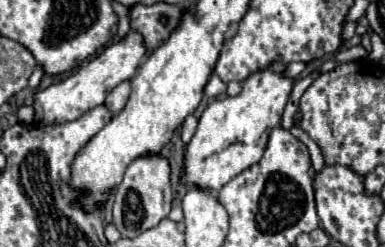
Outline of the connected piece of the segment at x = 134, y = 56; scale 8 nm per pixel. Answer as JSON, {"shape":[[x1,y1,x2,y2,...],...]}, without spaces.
{"shape":[[132,29,124,39,108,45,94,61,88,61,86,67,82,65,76,73,72,73,64,81,54,83,44,91,38,91,36,97,34,97,36,121,40,121,40,123,64,123,64,121,78,119,86,111,102,105,106,93,112,91,112,87,116,87,118,83,134,77,134,73,136,73,144,55,146,55,144,39,138,31]]}

